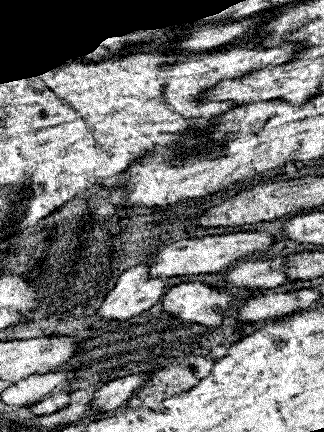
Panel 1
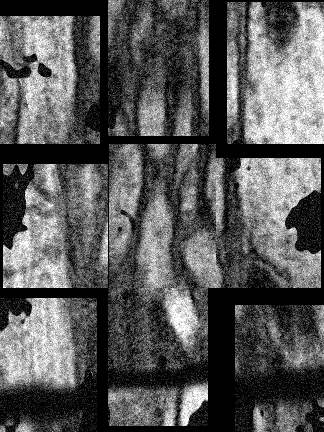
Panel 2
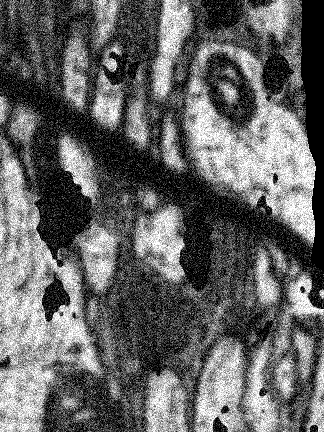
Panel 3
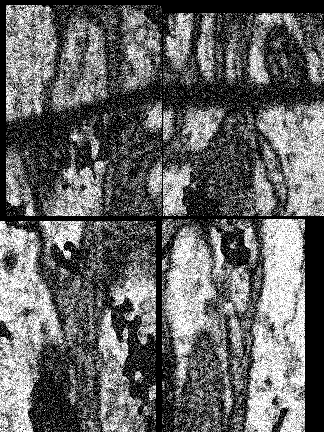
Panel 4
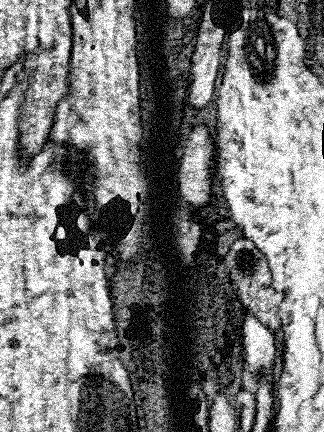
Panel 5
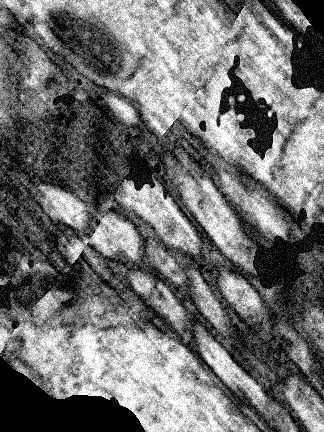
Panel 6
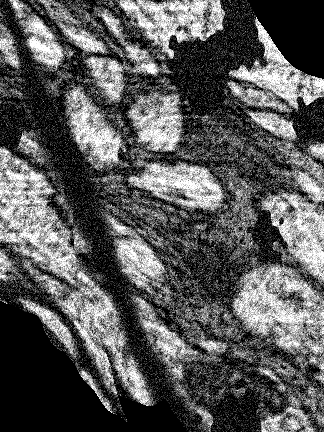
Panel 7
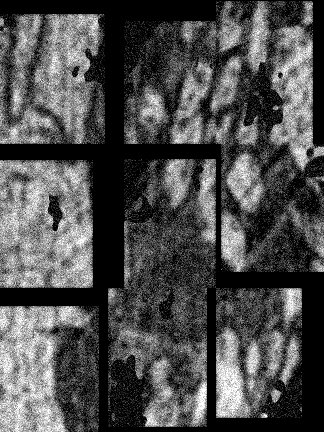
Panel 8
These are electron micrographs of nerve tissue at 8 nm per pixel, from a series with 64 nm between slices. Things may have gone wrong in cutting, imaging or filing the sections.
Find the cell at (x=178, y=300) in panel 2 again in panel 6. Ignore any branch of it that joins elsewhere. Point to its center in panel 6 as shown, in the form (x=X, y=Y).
(x=58, y=205)

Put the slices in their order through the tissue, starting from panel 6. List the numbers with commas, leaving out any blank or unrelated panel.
6, 2, 8, 5, 1, 3, 7, 4

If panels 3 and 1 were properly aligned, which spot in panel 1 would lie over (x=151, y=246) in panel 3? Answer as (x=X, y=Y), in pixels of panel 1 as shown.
(x=141, y=275)

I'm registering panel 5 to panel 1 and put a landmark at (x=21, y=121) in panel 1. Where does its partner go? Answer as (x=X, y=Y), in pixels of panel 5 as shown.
(x=16, y=368)

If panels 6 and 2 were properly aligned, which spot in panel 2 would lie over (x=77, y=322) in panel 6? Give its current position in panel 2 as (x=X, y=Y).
(x=290, y=250)

